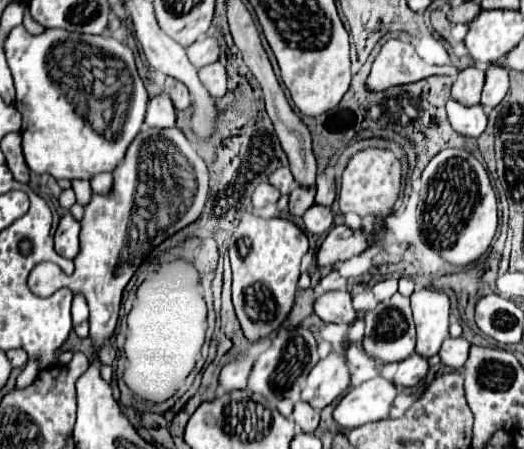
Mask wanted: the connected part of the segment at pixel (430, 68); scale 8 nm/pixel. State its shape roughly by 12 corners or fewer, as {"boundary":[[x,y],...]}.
{"boundary":[[388,39],[372,65],[368,87],[456,75],[428,65],[410,43]]}

